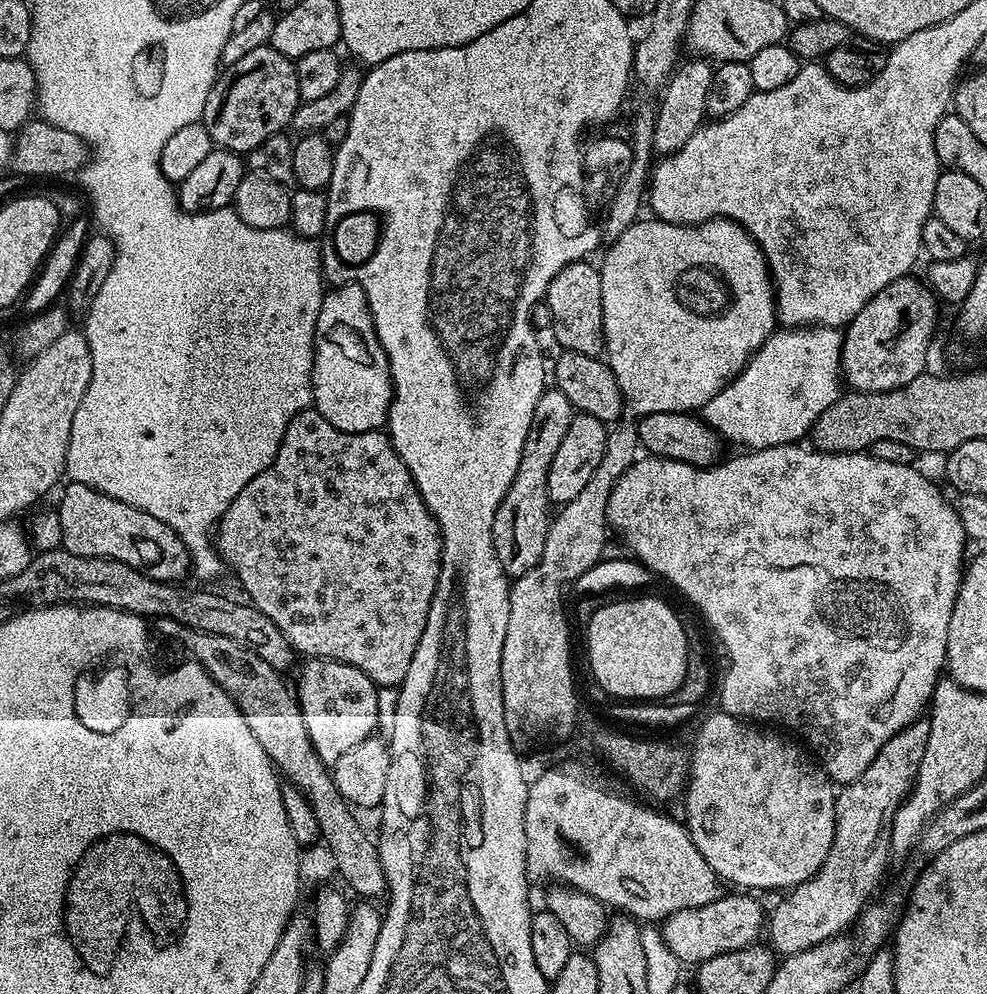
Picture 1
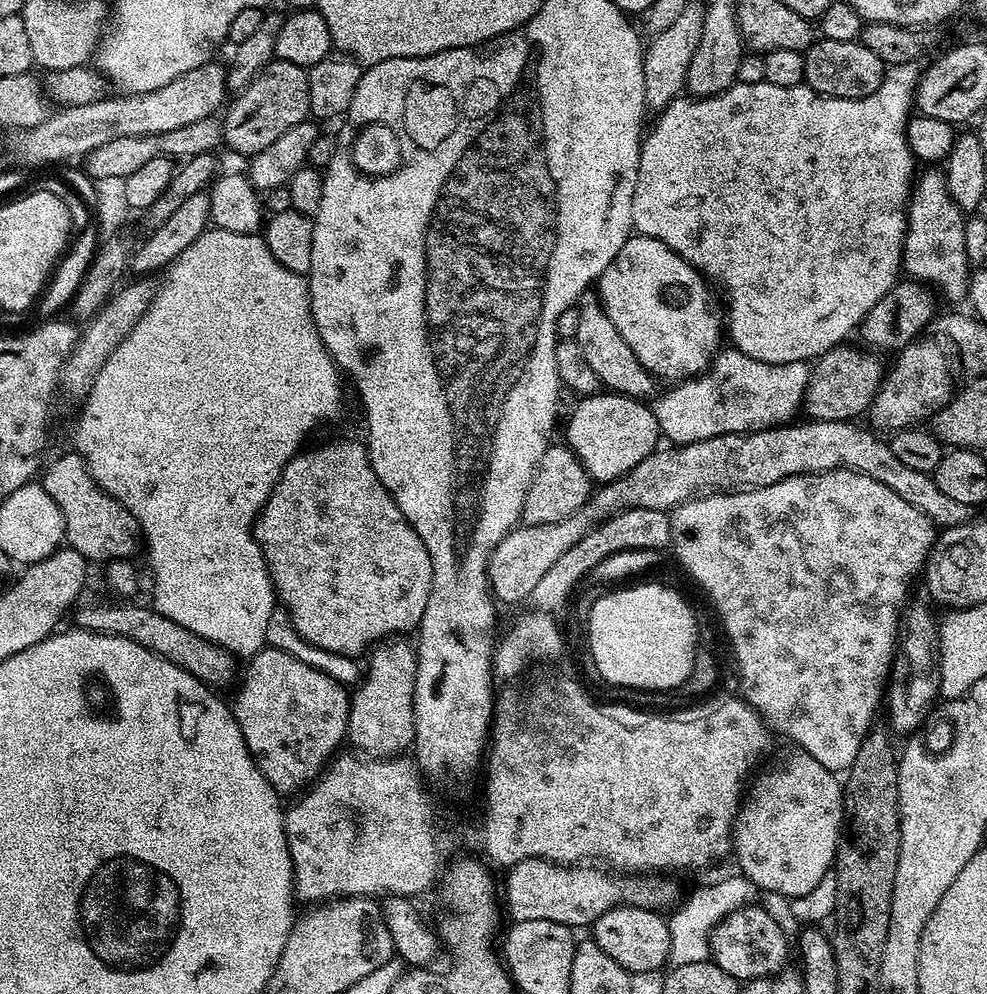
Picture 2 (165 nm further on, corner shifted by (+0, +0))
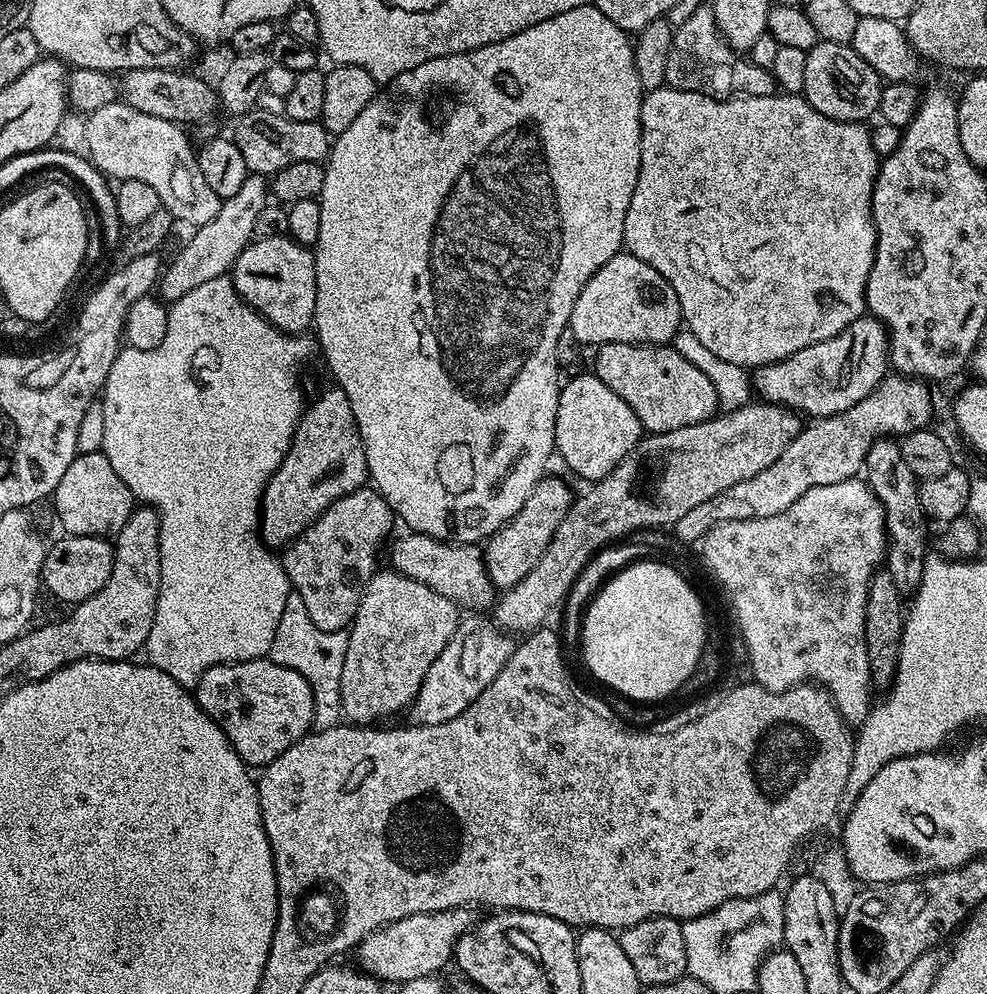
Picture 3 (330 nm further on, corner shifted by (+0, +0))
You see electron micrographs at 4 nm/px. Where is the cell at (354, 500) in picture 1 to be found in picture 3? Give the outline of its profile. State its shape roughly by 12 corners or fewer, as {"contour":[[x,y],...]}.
{"contour":[[365,486],[283,549],[291,591],[320,630],[356,617],[356,568],[393,535]]}

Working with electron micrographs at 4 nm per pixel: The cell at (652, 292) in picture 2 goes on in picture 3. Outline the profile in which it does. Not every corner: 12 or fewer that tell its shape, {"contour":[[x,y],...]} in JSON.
{"contour":[[622,250],[582,286],[582,346],[668,344],[678,294]]}

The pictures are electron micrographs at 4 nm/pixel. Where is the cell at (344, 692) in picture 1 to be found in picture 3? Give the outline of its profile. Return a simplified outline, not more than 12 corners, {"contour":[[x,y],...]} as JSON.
{"contour":[[269,658],[215,664],[200,709],[249,766],[309,735],[315,700]]}

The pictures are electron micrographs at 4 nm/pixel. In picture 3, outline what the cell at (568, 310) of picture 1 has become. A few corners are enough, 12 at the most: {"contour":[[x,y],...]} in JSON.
{"contour":[[610,342],[594,375],[645,433],[717,415],[675,346]]}

